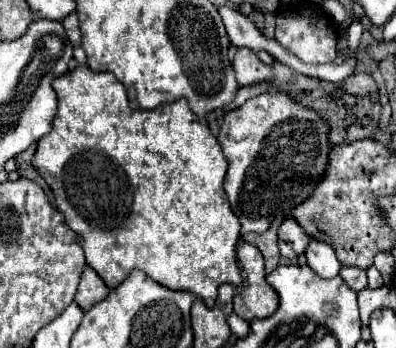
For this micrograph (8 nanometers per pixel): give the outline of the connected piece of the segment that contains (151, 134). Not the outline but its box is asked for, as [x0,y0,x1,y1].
[32,66,244,308]

